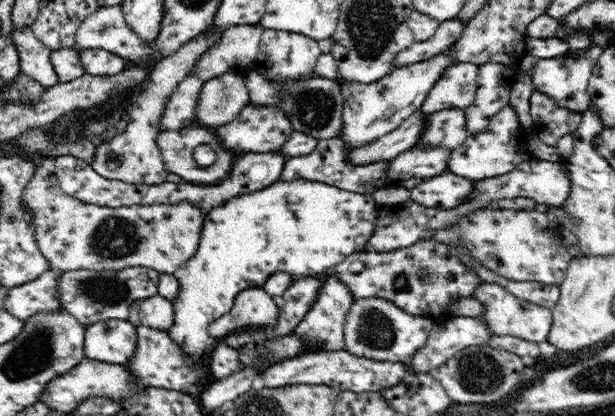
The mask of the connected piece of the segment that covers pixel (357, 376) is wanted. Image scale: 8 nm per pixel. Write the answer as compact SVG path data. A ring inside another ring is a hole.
M347 351L303 353L303 355L279 361L273 364L261 378L267 388L285 387L293 384L327 385L335 390L355 393L379 392L385 387L397 385L407 374L403 363L389 361L373 361L369 358L357 357Z

